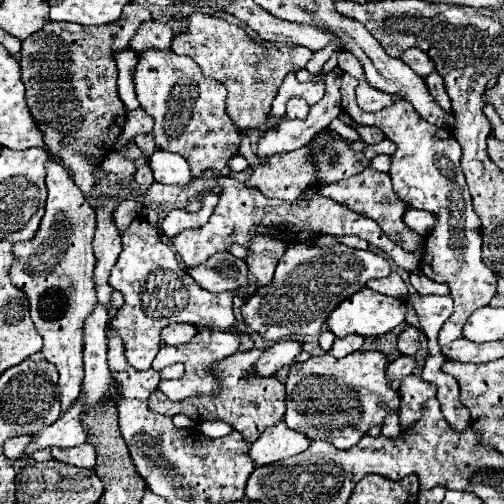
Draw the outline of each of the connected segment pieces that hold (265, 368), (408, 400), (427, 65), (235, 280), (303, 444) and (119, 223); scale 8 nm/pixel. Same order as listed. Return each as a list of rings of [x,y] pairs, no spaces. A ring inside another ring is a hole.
[[[294,340],[276,342],[272,348],[264,350],[258,364],[254,366],[254,374],[258,376],[274,376],[280,368],[292,364],[292,358],[302,352],[302,344]]]
[[[410,374],[400,382],[398,394],[402,396],[400,422],[402,422],[402,430],[406,430],[420,418],[422,404],[436,396],[436,386],[424,382],[420,376]]]
[[[410,48],[410,50],[402,52],[400,58],[422,78],[426,78],[430,72],[434,72],[434,62],[418,48]]]
[[[218,252],[206,264],[186,268],[186,272],[208,292],[234,292],[248,286],[248,266],[230,252]]]
[[[278,422],[274,428],[266,428],[262,436],[250,446],[250,458],[256,466],[266,466],[300,454],[308,446],[310,440],[304,434],[290,430],[284,422]]]
[[[122,200],[114,208],[114,224],[116,224],[120,236],[122,236],[122,230],[126,230],[130,226],[134,216],[142,216],[142,206],[136,200]]]

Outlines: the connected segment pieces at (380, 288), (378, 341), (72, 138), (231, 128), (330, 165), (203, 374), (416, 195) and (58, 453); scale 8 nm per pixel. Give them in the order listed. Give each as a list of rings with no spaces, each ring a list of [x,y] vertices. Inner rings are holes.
[[[392,272],[392,276],[386,276],[384,280],[370,280],[368,288],[376,290],[380,294],[402,298],[402,300],[408,296],[408,286],[406,286],[406,282],[396,272]]]
[[[404,322],[404,324],[400,324],[398,328],[394,328],[394,330],[390,330],[388,334],[384,334],[384,336],[372,336],[372,338],[366,338],[364,340],[364,344],[362,344],[362,352],[364,350],[378,350],[378,352],[382,352],[386,358],[388,358],[388,362],[394,362],[400,354],[398,354],[398,348],[396,348],[396,340],[398,340],[398,332],[400,330],[404,330],[408,324]]]
[[[126,4],[120,20],[114,24],[80,26],[72,22],[48,22],[40,32],[32,34],[22,42],[20,66],[22,82],[26,86],[28,108],[38,128],[44,132],[44,140],[50,154],[58,154],[74,170],[74,182],[84,194],[88,194],[94,186],[94,176],[98,170],[88,166],[86,158],[104,158],[120,136],[126,120],[126,110],[116,90],[116,62],[112,58],[112,52],[128,48],[132,36],[144,20],[150,20],[150,12],[144,6]]]
[[[150,48],[138,56],[138,68],[134,70],[134,88],[136,88],[136,98],[140,102],[140,108],[146,114],[150,114],[156,122],[152,132],[156,138],[156,148],[184,156],[194,176],[202,176],[204,170],[208,168],[218,170],[222,176],[232,174],[228,160],[238,154],[240,130],[226,114],[226,88],[220,82],[204,76],[198,64],[188,56],[178,56],[172,50],[162,52],[162,50]]]
[[[330,128],[320,132],[312,142],[312,162],[318,168],[318,180],[340,182],[360,174],[368,168],[368,160],[362,152],[352,150]]]
[[[202,330],[198,332],[188,344],[182,344],[182,346],[162,346],[160,352],[156,354],[154,362],[152,362],[152,368],[156,372],[162,372],[166,366],[172,366],[176,362],[184,364],[186,372],[180,380],[160,380],[160,390],[170,398],[170,400],[184,400],[184,398],[190,398],[190,396],[202,396],[202,394],[214,394],[218,390],[218,382],[216,378],[210,374],[210,366],[216,362],[216,360],[222,360],[226,356],[232,356],[234,352],[238,350],[238,334],[232,334],[232,332],[218,332],[218,330]]]
[[[349,74],[342,76],[340,84],[342,108],[354,118],[354,122],[364,126],[378,126],[384,132],[384,136],[396,144],[396,152],[392,154],[392,166],[390,166],[394,194],[402,198],[402,202],[406,202],[408,206],[416,210],[420,208],[428,210],[438,218],[434,230],[426,236],[426,244],[424,244],[426,252],[420,262],[420,272],[430,276],[430,280],[434,282],[448,284],[450,296],[454,298],[456,304],[454,314],[444,322],[444,326],[438,332],[440,346],[446,346],[462,336],[462,326],[468,320],[468,316],[476,308],[486,306],[496,294],[496,276],[480,258],[482,222],[474,212],[472,196],[468,192],[466,178],[460,168],[462,150],[450,130],[436,128],[426,120],[422,120],[418,112],[412,108],[412,104],[406,100],[398,100],[376,114],[364,112],[354,96],[357,86],[356,78]]]
[[[84,442],[78,448],[52,448],[50,452],[54,460],[64,464],[72,464],[78,468],[88,468],[88,470],[96,466],[96,452],[94,452],[94,446],[88,442]]]

